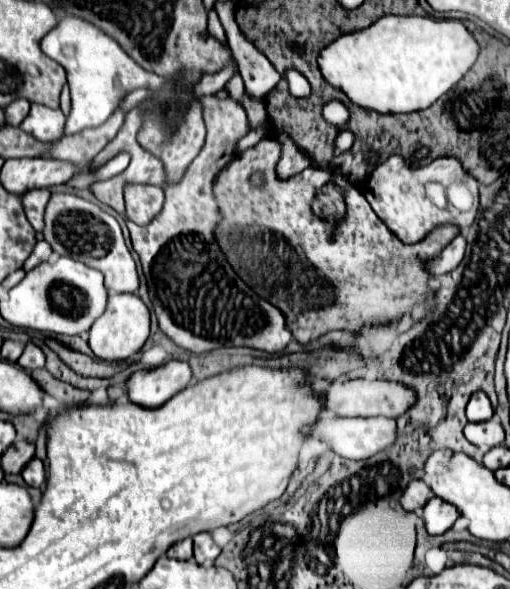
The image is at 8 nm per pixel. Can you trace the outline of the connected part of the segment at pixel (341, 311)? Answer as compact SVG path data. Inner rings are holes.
M261 140L257 146L245 150L245 152L239 154L235 160L231 160L229 166L223 168L223 170L217 174L217 180L213 182L213 194L215 194L215 200L217 200L217 206L219 206L219 212L221 212L223 218L221 218L221 224L217 224L217 228L215 228L215 242L217 242L217 246L221 248L221 252L225 254L227 262L231 264L231 268L237 272L237 276L241 276L241 280L243 280L255 294L259 294L263 300L271 302L273 306L277 306L277 308L283 312L285 322L287 322L287 328L289 328L289 332L293 334L293 338L299 340L301 344L307 344L307 342L319 338L321 334L325 334L325 332L329 332L329 330L337 330L337 328L345 328L345 330L357 332L357 330L361 330L361 328L365 328L365 326L371 326L371 324L397 322L397 320L401 320L405 314L411 314L411 310L413 310L415 304L429 302L431 296L425 298L425 294L427 294L427 292L433 294L433 290L429 290L429 284L427 284L427 282L429 282L429 274L427 274L425 268L423 268L423 260L433 258L433 254L437 254L441 248L445 248L445 244L447 244L453 236L457 236L459 230L453 228L453 224L451 224L451 226L447 224L447 226L435 228L435 230L433 230L425 240L421 240L419 244L403 246L403 244L397 240L397 236L393 236L393 234L387 230L387 226L381 224L381 220L377 220L377 216L375 216L375 212L371 210L371 206L369 206L369 202L365 200L365 196L363 196L355 186L351 186L349 182L345 182L345 178L341 178L341 176L331 176L327 170L309 166L305 172L301 172L301 174L297 174L297 176L293 176L293 178L289 178L289 180L279 180L277 174L275 174L275 166L277 166L277 160L279 160L279 150L281 150L281 148L277 148L277 142L275 142L275 140ZM255 172L261 172L261 174L263 174L263 184L261 184L261 186L253 186L251 180L249 180ZM329 180L335 180L341 188L345 188L345 202L347 202L347 214L345 214L345 218L343 218L335 228L331 228L331 230L329 230L329 224L327 224L325 220L319 220L319 216L315 216L313 210L311 210L311 202L313 202L317 188L323 186L323 184L327 184Z

